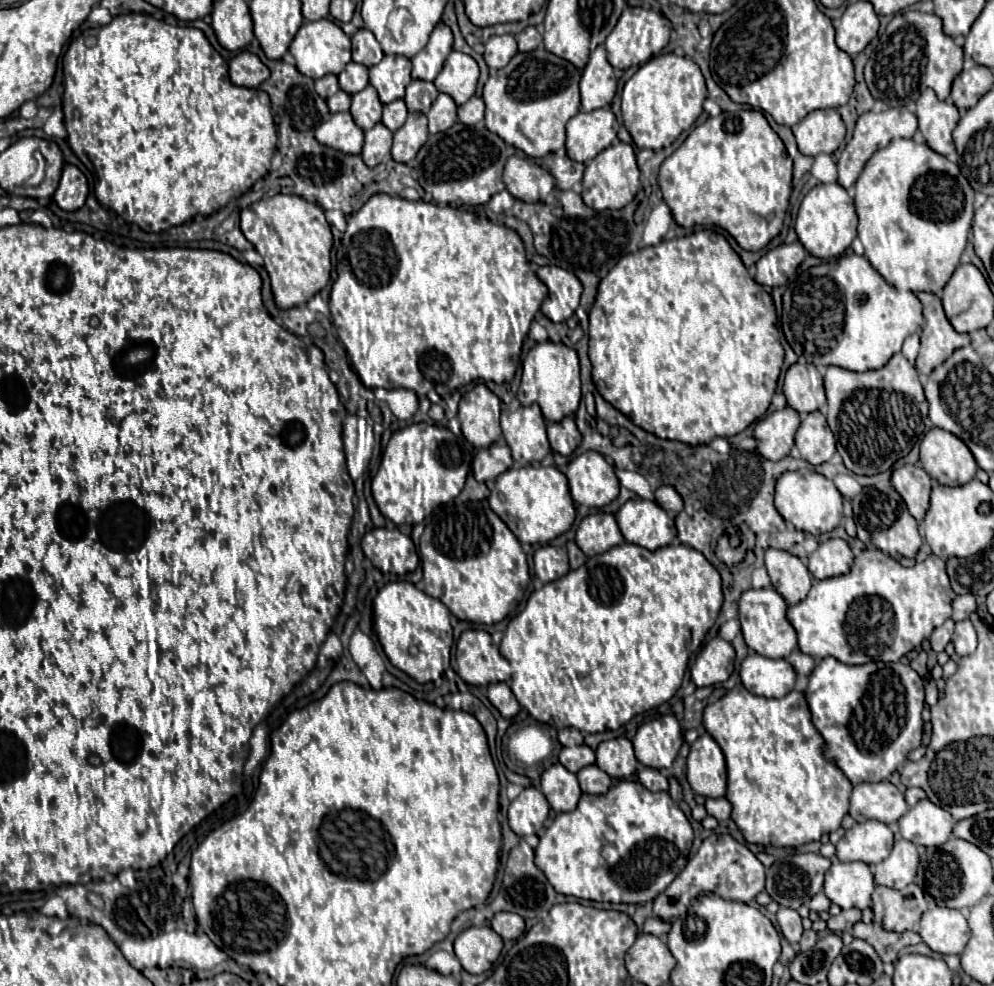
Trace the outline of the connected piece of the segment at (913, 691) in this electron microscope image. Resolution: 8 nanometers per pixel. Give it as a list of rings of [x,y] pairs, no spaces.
[[[823,657],[809,673],[805,697],[811,711],[811,721],[825,741],[825,759],[835,763],[853,785],[889,779],[891,773],[905,763],[907,753],[921,745],[921,711],[925,707],[925,689],[923,679],[905,663],[885,665],[871,661],[865,665],[845,665],[835,657]]]

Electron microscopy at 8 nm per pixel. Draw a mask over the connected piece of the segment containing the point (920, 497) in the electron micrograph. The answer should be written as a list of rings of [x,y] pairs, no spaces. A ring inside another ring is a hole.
[[[903,465],[893,469],[891,485],[903,497],[909,507],[909,513],[921,523],[929,507],[931,477],[921,465]]]

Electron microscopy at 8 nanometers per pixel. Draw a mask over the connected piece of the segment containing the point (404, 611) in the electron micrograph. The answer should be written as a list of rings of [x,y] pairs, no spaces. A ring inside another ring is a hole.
[[[409,581],[387,583],[375,597],[375,633],[389,661],[417,679],[419,683],[435,681],[449,667],[449,651],[454,643],[449,609],[439,601],[417,589]]]

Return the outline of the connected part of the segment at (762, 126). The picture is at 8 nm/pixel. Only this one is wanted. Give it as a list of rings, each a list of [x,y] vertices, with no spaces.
[[[757,109],[721,113],[695,127],[681,147],[669,155],[659,171],[659,187],[663,201],[669,205],[675,221],[681,227],[719,225],[729,231],[735,241],[747,251],[763,249],[779,235],[792,191],[793,161],[779,135],[771,129],[765,115]]]

